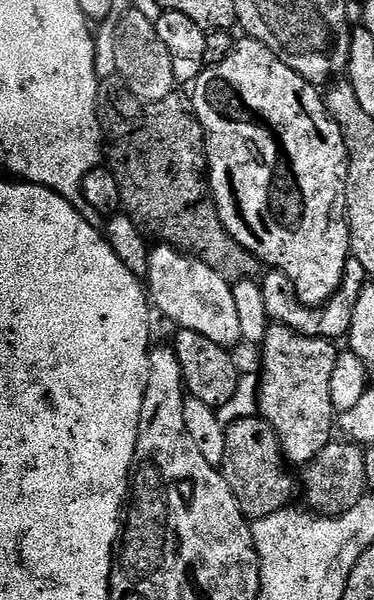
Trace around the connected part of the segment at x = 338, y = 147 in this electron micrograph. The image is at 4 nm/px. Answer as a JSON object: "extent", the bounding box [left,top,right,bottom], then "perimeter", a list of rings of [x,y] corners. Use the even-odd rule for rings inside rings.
{"extent":[190,37,350,309],"perimeter":[[[247,37],[241,38],[233,46],[232,50],[223,59],[205,66],[204,71],[197,77],[196,82],[191,84],[190,106],[196,112],[196,120],[204,131],[204,141],[206,144],[206,154],[208,156],[208,169],[206,172],[207,182],[210,184],[210,195],[212,195],[216,212],[220,215],[220,220],[224,228],[251,253],[255,259],[259,259],[261,264],[269,268],[286,274],[296,290],[296,298],[307,308],[316,309],[325,304],[338,290],[343,279],[344,267],[350,258],[350,248],[348,245],[348,210],[346,209],[346,173],[348,172],[348,150],[342,137],[342,129],[332,119],[332,114],[328,112],[328,104],[325,96],[318,92],[317,84],[309,83],[294,69],[290,69],[284,64],[270,48],[262,45],[257,39]]]}

